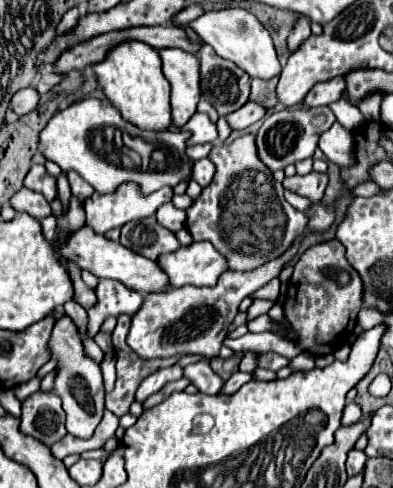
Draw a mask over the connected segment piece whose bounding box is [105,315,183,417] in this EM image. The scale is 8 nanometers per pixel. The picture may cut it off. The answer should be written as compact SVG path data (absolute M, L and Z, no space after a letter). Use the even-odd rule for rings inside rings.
M121 315L111 335L117 353L117 383L115 389L107 393L105 407L117 417L129 413L129 405L135 401L135 391L149 373L155 373L161 367L171 367L183 357L175 355L169 359L139 359L139 355L133 355L133 349L125 343L125 337L129 333L129 323L131 315Z

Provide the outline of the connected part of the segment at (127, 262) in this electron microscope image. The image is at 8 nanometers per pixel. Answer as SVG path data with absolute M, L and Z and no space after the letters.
M81 227L79 231L75 231L59 251L67 259L75 261L81 269L91 271L95 277L121 281L125 287L133 287L133 291L141 291L143 295L161 293L161 291L169 289L169 277L159 267L159 263L133 253L131 249L123 247L121 243L109 241L105 235L97 235L95 231L91 231L91 227Z

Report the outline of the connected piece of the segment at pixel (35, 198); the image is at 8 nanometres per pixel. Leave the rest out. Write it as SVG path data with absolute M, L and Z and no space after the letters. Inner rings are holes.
M25 187L11 197L11 205L13 205L15 211L29 213L35 219L43 219L43 217L49 217L51 215L51 207L45 201L45 197L41 193L29 191Z

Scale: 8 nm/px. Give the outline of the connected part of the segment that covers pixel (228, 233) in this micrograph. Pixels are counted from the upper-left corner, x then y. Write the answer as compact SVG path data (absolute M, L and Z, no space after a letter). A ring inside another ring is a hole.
M243 135L235 139L231 145L215 145L209 159L217 165L217 173L213 183L203 189L199 199L187 209L187 229L191 229L193 241L211 241L215 249L227 259L231 271L251 271L269 259L277 259L283 255L297 235L303 233L307 225L307 217L301 211L295 211L283 197L283 185L273 179L273 171L257 159L255 135Z

